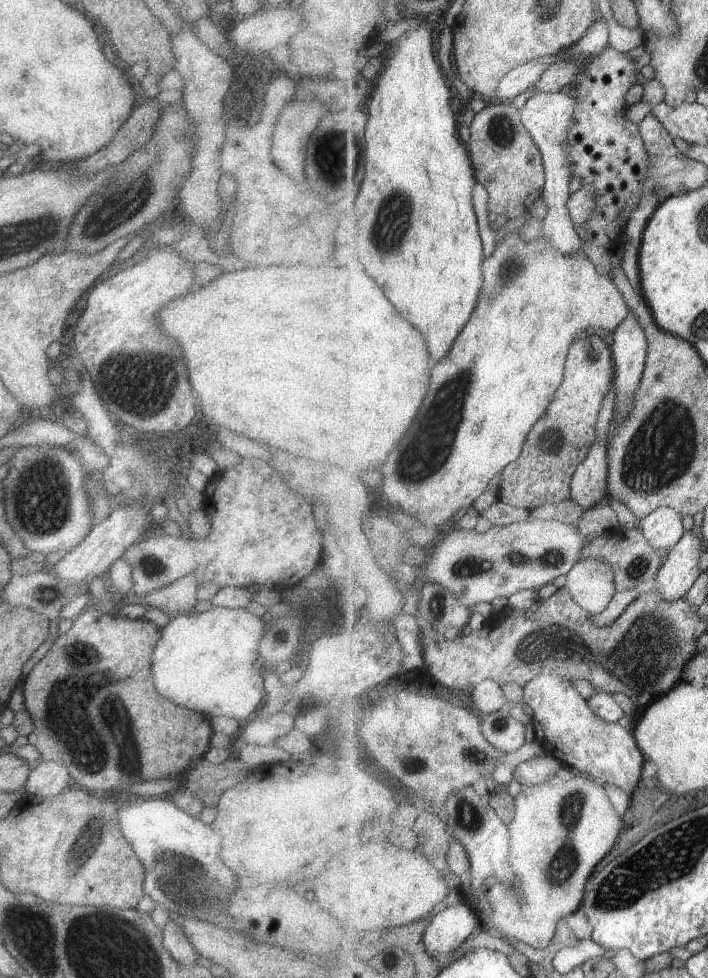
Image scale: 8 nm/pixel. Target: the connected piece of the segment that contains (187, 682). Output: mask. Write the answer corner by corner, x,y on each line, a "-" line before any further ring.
211,607
208,611
195,611
172,616
160,629
159,640
152,652
150,671
155,690
174,705
200,712
209,719
218,716
249,720
257,712
263,698
263,675
259,661
258,644
266,624
245,609

